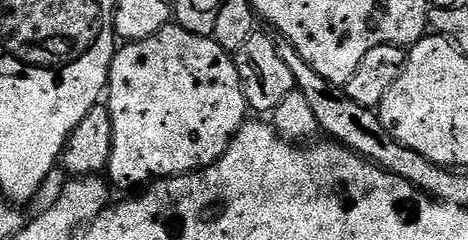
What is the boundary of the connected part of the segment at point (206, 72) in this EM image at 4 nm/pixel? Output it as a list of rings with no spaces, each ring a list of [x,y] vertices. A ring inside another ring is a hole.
[[[176,25],[165,27],[159,33],[155,33],[146,39],[134,39],[118,46],[113,56],[113,64],[109,67],[107,106],[111,113],[111,129],[113,130],[107,179],[114,188],[137,186],[140,188],[142,185],[148,185],[158,179],[172,179],[174,175],[185,175],[189,171],[200,171],[202,167],[209,167],[223,157],[223,153],[229,148],[233,138],[236,137],[238,129],[247,121],[248,115],[245,114],[250,114],[251,111],[249,102],[246,101],[241,88],[237,66],[233,64],[233,55],[224,51],[210,36],[196,35]]]

